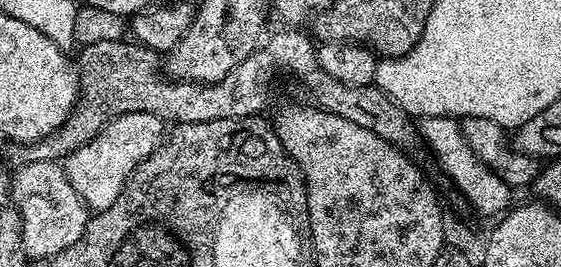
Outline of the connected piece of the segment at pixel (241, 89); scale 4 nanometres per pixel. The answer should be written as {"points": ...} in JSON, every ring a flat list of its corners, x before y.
{"points":[[303,30,283,31,287,32,277,33,271,41,268,39,253,54,249,54,241,66,229,70,221,82,212,84,194,84,188,80,168,78,161,71,161,60,156,53,127,38,84,44,78,49,79,95,75,107,58,131,41,141,26,145,26,159,62,161,121,114,144,112,176,125,258,117,265,113,263,111,271,100,271,82,275,72,284,72,300,80,307,87,308,94,315,99,312,101,326,112,349,118,349,122,357,122,357,126,388,140,400,150,407,150,415,138,417,140,416,121,405,110,398,108,383,91,374,86,347,85,334,80,319,68,317,44,310,35,307,37]]}

